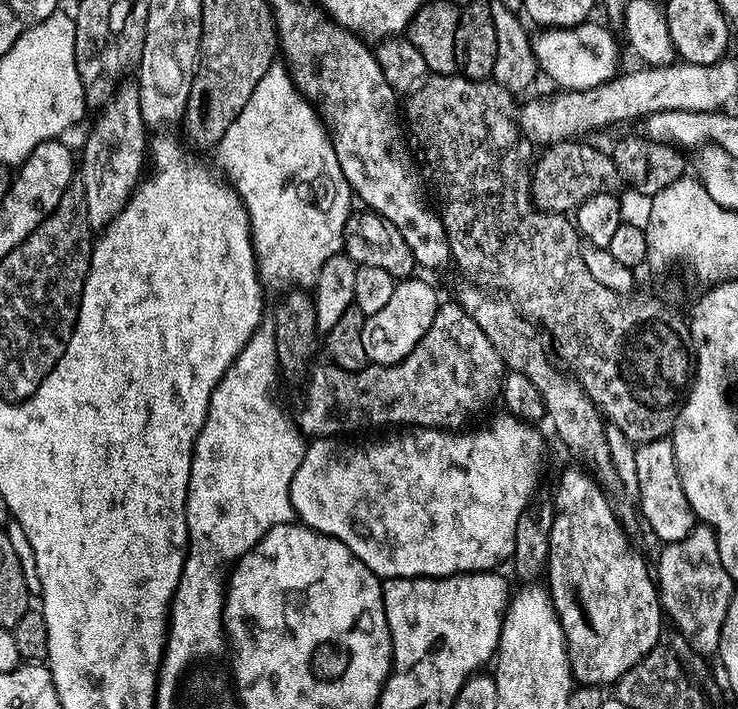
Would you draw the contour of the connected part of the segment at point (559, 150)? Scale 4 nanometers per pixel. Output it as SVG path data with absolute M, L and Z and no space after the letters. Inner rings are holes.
M561 140L559 144L550 144L543 149L544 152L535 157L532 166L532 203L541 212L558 212L561 214L575 213L576 207L586 198L590 198L599 192L617 191L616 187L621 187L622 181L618 170L614 166L611 155L600 148L595 148L592 144L579 144L580 140Z

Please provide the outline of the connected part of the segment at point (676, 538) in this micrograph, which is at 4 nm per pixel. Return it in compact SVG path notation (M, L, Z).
M671 439L651 440L636 449L638 462L638 501L640 512L648 528L660 539L661 545L682 542L697 527L696 515L690 502L686 502L686 490L682 490L682 478L678 478L678 466L674 458Z

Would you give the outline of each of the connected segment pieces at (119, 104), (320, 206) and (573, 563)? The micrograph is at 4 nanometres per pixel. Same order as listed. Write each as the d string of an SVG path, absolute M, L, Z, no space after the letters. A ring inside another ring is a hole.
M134 82L120 85L99 112L84 142L84 149L78 152L78 179L84 187L88 221L93 230L103 230L126 206L137 184L141 183L146 153L150 148L148 127L142 118L141 99Z
M273 63L266 74L263 75L262 80L258 82L258 86L254 87L249 102L242 108L238 118L235 118L234 122L231 123L230 128L226 130L220 144L214 149L214 155L220 159L220 168L224 171L222 173L223 179L242 198L242 202L248 211L248 224L252 228L252 249L256 255L256 275L260 277L261 285L265 289L280 288L279 290L288 290L293 286L305 290L311 289L319 281L320 272L326 267L328 261L335 260L341 255L344 246L344 227L354 208L354 193L342 174L342 166L338 166L338 154L334 154L332 137L319 111L314 107L312 101L307 100L297 90L292 82L291 71L283 63Z
M583 467L568 468L560 476L560 485L556 488L556 500L554 499L554 512L552 529L550 530L550 554L548 555L548 567L546 569L546 587L552 595L552 605L557 615L560 616L560 625L564 640L568 643L568 664L572 668L572 679L580 686L612 686L637 664L640 659L648 655L653 648L661 643L660 620L662 621L662 609L660 607L660 594L657 581L653 573L644 565L644 560L632 549L628 536L624 533L622 525L616 521L612 513L612 504L607 500L605 489L597 484L595 479Z

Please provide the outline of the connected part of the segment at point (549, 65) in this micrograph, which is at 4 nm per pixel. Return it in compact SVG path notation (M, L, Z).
M585 22L571 26L548 26L532 36L532 49L539 71L544 72L560 90L581 92L602 86L618 75L620 48L600 24Z

